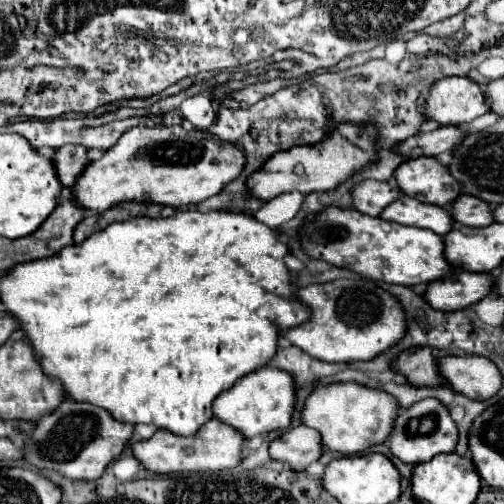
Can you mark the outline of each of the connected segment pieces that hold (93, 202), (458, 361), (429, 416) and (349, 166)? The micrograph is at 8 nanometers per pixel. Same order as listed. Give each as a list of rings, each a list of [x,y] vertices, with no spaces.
[[[180,125],[134,127],[128,129],[114,147],[104,151],[100,159],[88,163],[78,183],[70,189],[70,197],[90,213],[104,213],[126,201],[158,203],[178,209],[216,195],[228,181],[238,177],[242,165],[244,157],[238,147],[208,131],[186,131]]]
[[[446,355],[438,359],[438,369],[454,393],[474,401],[486,401],[502,387],[500,371],[486,357]]]
[[[422,399],[396,415],[394,427],[388,437],[388,447],[394,457],[414,465],[428,461],[438,453],[452,453],[456,441],[458,441],[458,429],[450,417],[450,411],[446,411],[446,407],[436,399]]]
[[[340,123],[332,135],[328,135],[318,145],[302,145],[292,147],[288,151],[274,153],[256,173],[252,173],[246,181],[252,197],[270,201],[282,193],[314,193],[334,189],[338,183],[346,181],[350,175],[360,171],[366,163],[376,159],[376,131],[372,125],[352,125]]]

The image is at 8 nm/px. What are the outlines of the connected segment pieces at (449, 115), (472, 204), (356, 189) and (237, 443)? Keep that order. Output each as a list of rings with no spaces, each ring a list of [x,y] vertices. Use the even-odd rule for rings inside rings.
[[[444,77],[430,85],[424,101],[424,115],[440,125],[468,123],[488,111],[488,103],[478,83],[468,77]]]
[[[460,195],[448,205],[450,217],[468,227],[486,227],[492,223],[492,207],[480,199],[474,199],[472,195]]]
[[[364,179],[350,189],[354,209],[370,217],[378,217],[388,203],[398,199],[398,195],[400,195],[398,187],[374,179]]]
[[[212,417],[208,423],[204,423],[198,431],[198,435],[192,437],[180,437],[170,431],[158,429],[150,437],[150,441],[136,441],[132,443],[132,455],[134,459],[148,471],[156,475],[168,475],[168,473],[200,473],[200,471],[222,471],[236,467],[242,457],[242,441],[244,437],[234,431],[232,427],[220,423]]]

